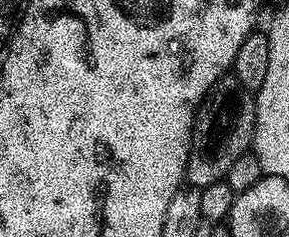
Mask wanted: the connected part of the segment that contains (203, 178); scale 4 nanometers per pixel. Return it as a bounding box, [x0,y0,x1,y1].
[186,76,255,188]

